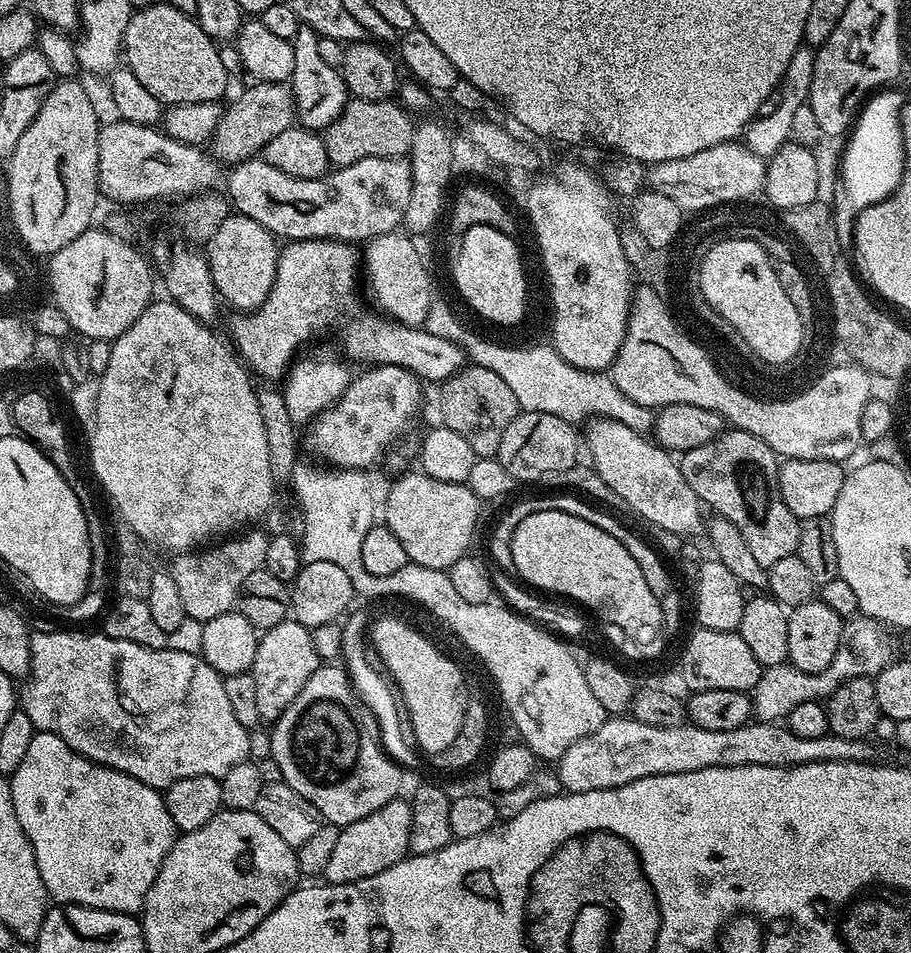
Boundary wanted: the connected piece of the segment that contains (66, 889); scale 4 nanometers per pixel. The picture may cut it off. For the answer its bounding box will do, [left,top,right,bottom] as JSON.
[10,730,178,913]

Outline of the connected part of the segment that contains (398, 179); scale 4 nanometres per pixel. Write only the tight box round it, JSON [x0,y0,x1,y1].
[227,156,411,242]

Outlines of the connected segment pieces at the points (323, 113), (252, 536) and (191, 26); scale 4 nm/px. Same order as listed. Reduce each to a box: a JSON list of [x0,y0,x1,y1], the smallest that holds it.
[[290,27,350,133],[170,530,269,622],[122,2,230,106]]

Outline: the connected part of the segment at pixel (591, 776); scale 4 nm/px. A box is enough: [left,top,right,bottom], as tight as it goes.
[558,718,873,792]

